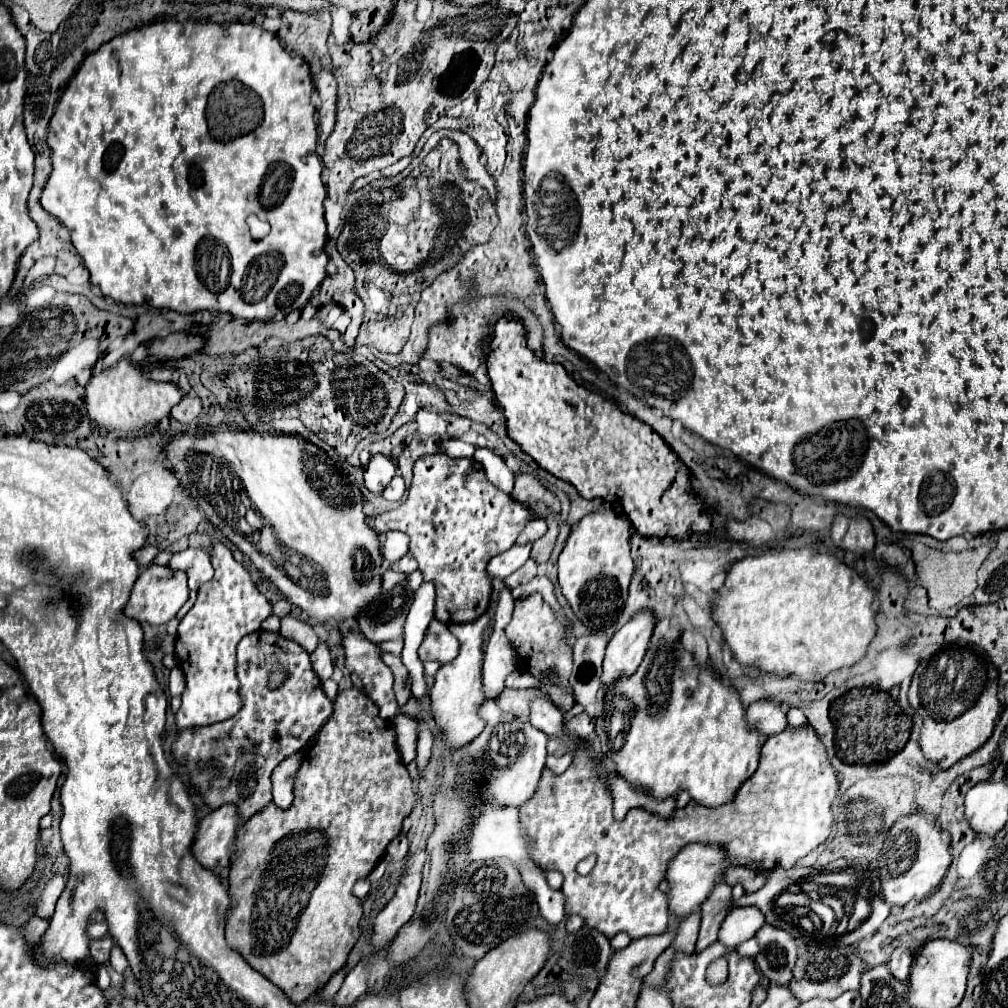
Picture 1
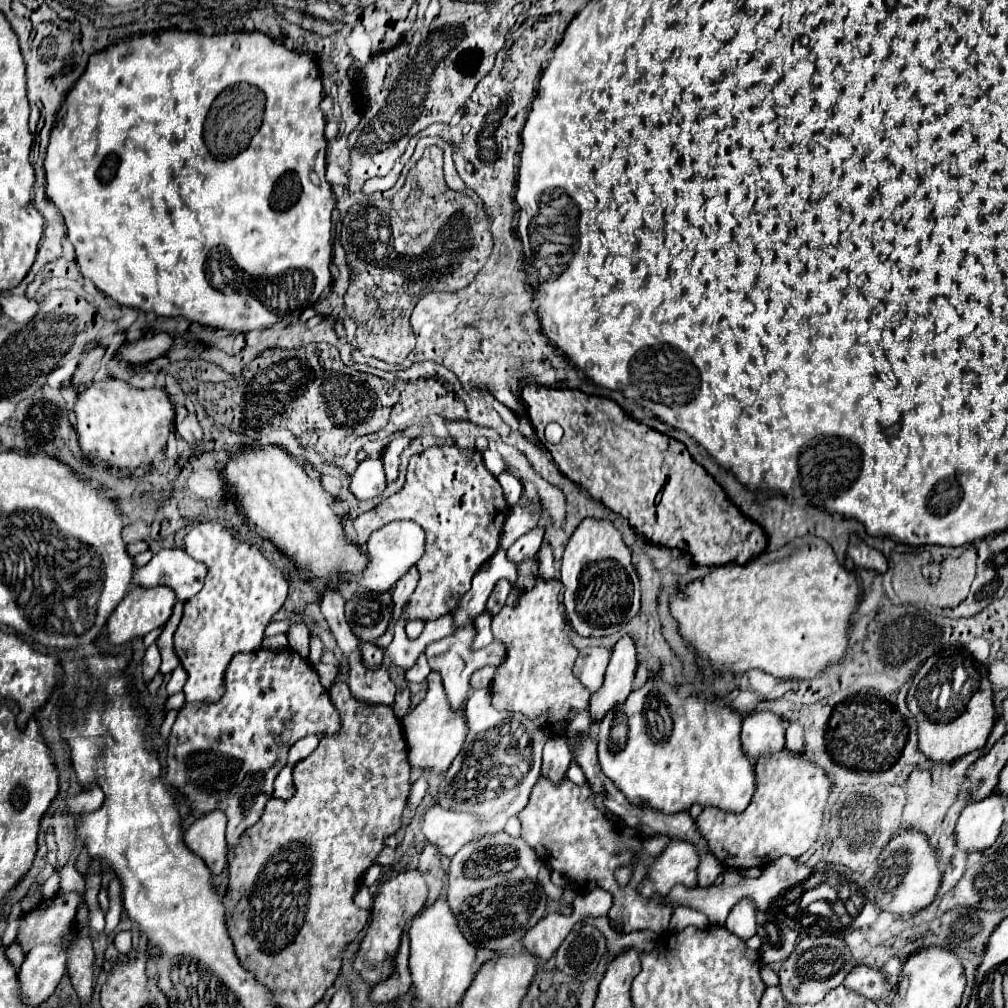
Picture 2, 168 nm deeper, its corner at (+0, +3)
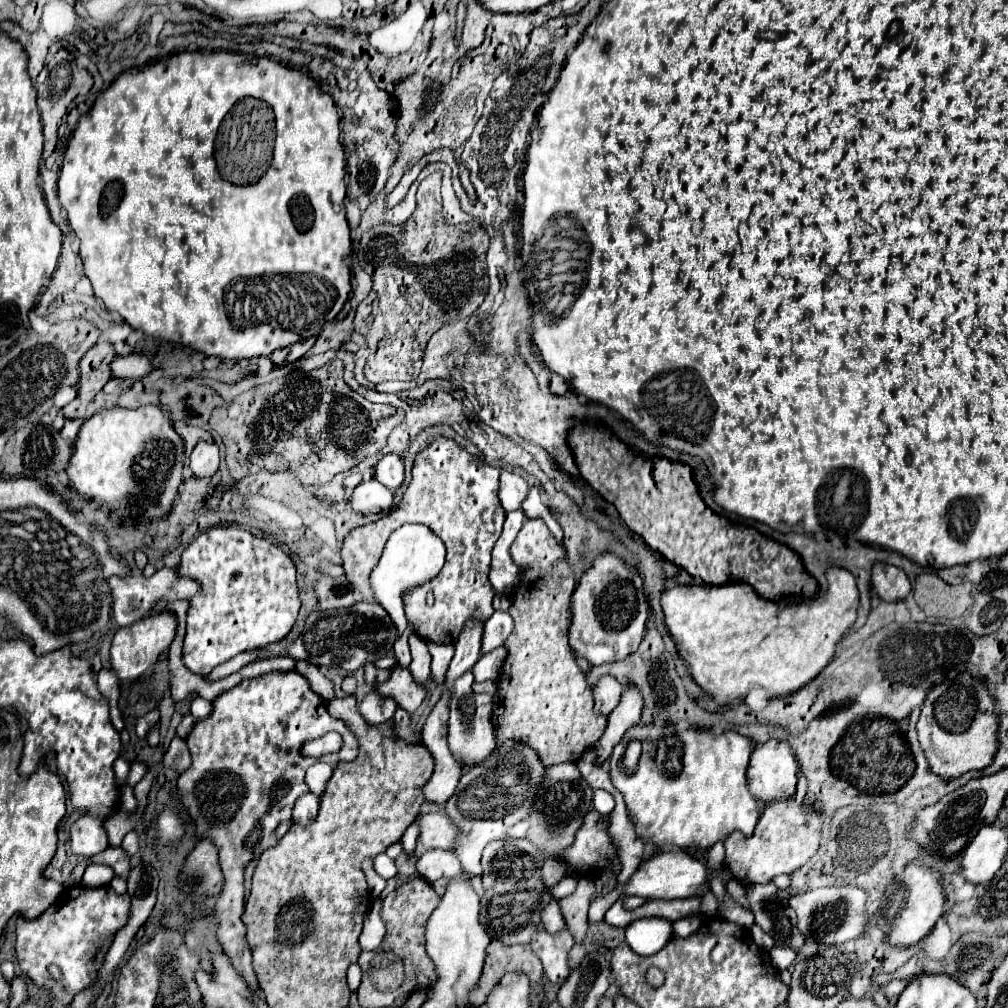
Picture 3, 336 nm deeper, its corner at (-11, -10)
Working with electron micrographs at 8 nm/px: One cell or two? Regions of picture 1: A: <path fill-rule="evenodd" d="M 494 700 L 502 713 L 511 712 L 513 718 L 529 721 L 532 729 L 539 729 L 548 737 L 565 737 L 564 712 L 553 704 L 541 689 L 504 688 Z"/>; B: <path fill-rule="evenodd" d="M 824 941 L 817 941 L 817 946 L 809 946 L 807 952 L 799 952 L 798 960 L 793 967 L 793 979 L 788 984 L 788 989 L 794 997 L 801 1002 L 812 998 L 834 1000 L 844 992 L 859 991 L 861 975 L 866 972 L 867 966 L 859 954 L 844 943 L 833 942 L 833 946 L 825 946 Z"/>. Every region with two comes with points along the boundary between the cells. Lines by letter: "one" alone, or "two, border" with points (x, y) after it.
A: two, border (546, 696), (536, 696), (529, 703), (528, 720)
B: one

